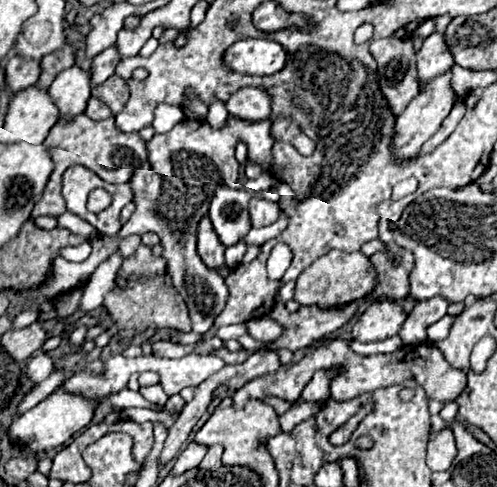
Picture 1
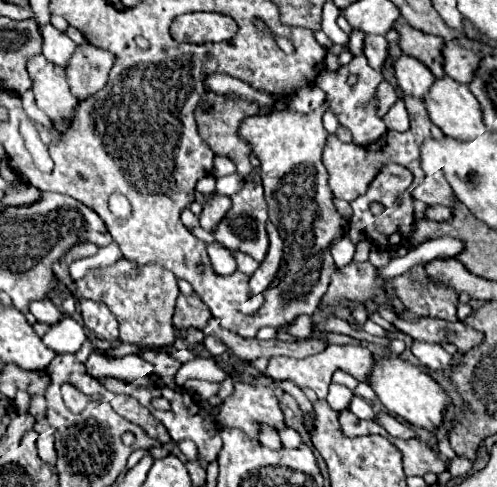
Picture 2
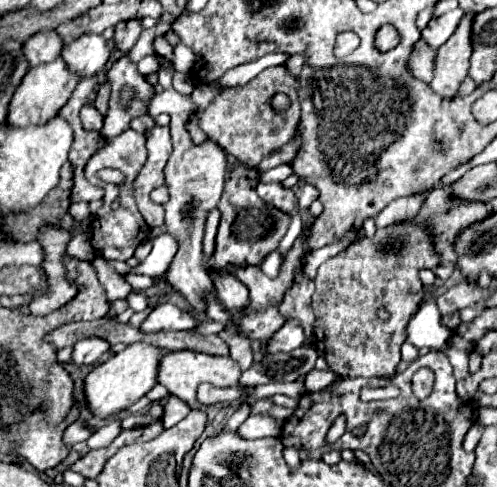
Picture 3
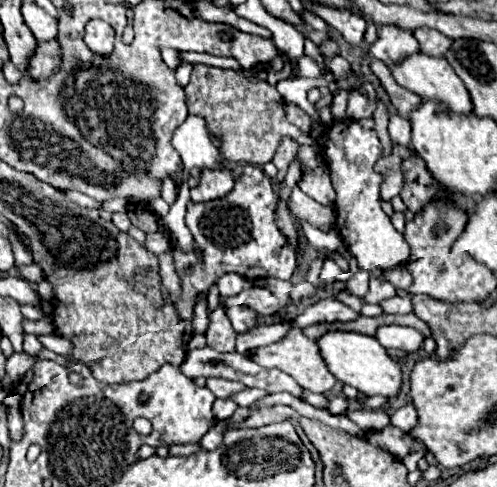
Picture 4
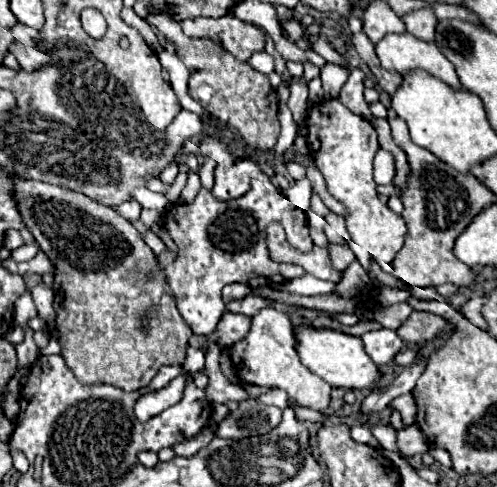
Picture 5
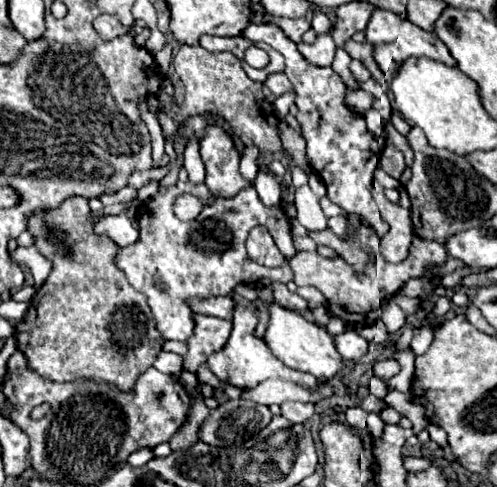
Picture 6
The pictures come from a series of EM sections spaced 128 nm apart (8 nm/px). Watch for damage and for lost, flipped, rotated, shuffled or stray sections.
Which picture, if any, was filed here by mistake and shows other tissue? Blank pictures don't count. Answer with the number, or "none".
none

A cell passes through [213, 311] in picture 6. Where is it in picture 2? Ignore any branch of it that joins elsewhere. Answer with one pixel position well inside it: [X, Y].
[267, 270]

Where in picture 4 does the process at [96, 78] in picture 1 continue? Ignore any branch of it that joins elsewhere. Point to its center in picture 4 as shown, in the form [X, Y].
[352, 27]

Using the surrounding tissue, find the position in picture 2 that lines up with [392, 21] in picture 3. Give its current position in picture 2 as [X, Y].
[96, 26]

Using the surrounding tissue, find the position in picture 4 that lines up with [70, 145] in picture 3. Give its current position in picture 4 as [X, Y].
[418, 147]

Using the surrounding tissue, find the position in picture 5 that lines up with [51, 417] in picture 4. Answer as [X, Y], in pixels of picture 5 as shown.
[52, 425]

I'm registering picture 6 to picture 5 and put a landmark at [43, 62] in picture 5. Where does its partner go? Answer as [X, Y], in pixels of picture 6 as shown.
[32, 65]

